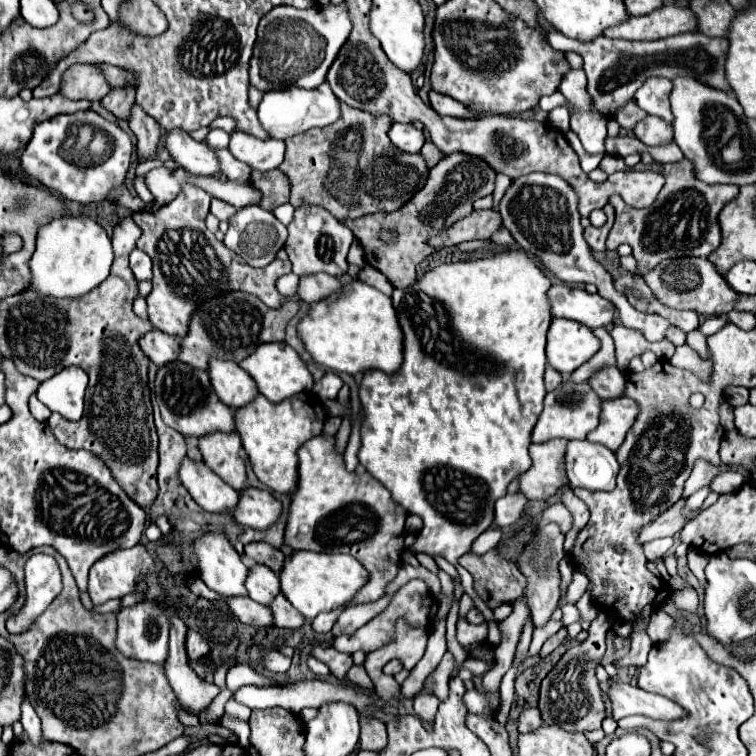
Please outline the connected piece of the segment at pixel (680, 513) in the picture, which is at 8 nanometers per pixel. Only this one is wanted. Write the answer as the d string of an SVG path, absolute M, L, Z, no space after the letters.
M681 498L673 508L669 508L663 516L659 516L657 520L653 520L651 524L647 524L641 532L639 532L639 542L649 542L655 538L663 538L663 536L675 536L677 532L683 530L683 526L693 520L701 510L693 510L693 512L685 512L685 498Z

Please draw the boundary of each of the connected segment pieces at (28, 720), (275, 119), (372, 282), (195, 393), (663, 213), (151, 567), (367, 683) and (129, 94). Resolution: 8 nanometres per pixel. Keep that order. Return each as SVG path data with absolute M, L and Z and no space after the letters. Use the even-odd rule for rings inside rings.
M23 698L23 704L21 704L21 720L19 720L29 736L29 740L35 744L35 746L41 746L41 722L39 722L39 716L35 714L33 706L29 704L27 698Z
M323 82L319 88L313 90L303 90L297 86L289 86L281 92L265 92L261 104L259 104L259 120L263 124L263 128L279 140L285 140L289 136L301 134L313 126L329 126L337 120L337 116L341 116L341 106L339 106L339 98L333 94L333 90L329 88L327 82Z
M365 266L365 268L357 274L357 278L359 278L361 282L365 282L365 284L377 288L377 290L381 290L381 292L387 294L387 296L391 296L391 292L393 292L393 286L385 280L385 276L383 276L379 270L371 268L371 266Z
M179 360L159 368L157 378L155 378L155 396L161 408L163 422L171 426L173 430L181 432L183 436L201 438L215 432L227 432L227 434L235 432L233 410L217 398L209 382L209 374L205 370L197 370Z
M687 158L675 164L663 164L661 170L665 176L665 186L653 206L637 210L627 206L621 196L609 198L609 204L615 208L615 224L607 238L607 250L617 250L617 246L623 242L629 244L641 276L667 258L709 256L721 242L717 216L721 208L739 194L739 188L731 184L705 184L697 180ZM625 214L629 220L623 224Z
M137 544L131 550L117 550L111 552L107 556L103 556L99 562L95 562L91 566L89 572L89 596L93 600L95 606L111 600L111 598L123 598L125 594L131 594L135 590L135 584L139 582L139 578L145 578L149 582L149 592L147 598L149 600L163 600L165 598L165 590L161 588L159 580L157 580L157 570L155 570L155 562L151 558L151 554L145 550L145 546Z
M353 666L353 668L347 672L347 680L353 682L355 686L361 686L361 688L365 688L365 690L375 692L375 686L373 686L373 682L369 680L369 676L367 676L367 672L365 672L363 666Z
M113 88L103 100L103 108L121 120L129 120L131 108L135 104L135 92L131 88Z

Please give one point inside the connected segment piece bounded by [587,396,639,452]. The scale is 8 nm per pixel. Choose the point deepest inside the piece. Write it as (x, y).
(617, 416)

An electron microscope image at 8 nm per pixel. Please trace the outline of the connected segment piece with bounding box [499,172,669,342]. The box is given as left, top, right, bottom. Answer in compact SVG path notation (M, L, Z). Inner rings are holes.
M533 172L529 176L521 176L513 180L501 204L503 226L511 232L519 248L531 252L539 258L539 262L549 268L563 282L591 282L597 286L597 292L611 300L619 310L619 320L627 328L641 330L649 342L657 342L665 338L665 330L669 322L657 314L641 314L637 312L625 298L625 294L617 292L613 286L613 276L591 256L589 246L581 246L581 224L577 210L577 196L573 188L559 176Z

